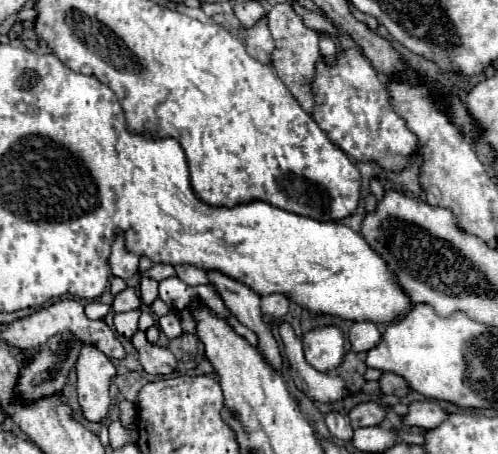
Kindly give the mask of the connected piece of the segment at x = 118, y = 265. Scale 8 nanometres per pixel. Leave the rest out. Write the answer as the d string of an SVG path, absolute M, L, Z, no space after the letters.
M118 231L116 233L116 241L112 243L112 251L110 251L110 257L108 257L108 263L110 263L110 271L114 277L120 277L120 279L130 279L134 273L138 273L138 255L130 253L124 245L124 233Z

